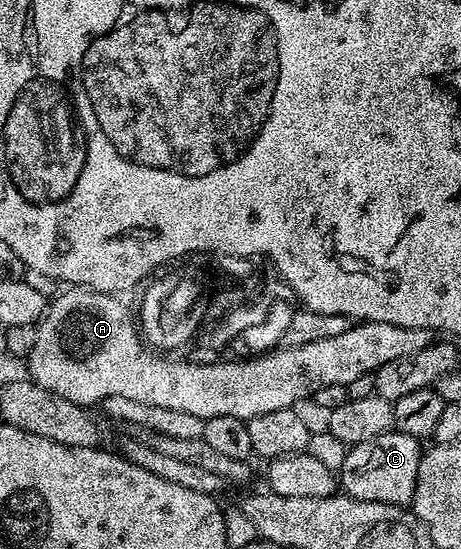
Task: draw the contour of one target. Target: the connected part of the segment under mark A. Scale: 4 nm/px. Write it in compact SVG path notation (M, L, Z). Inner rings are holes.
M69 287L64 291L58 292L48 302L44 317L35 326L35 345L31 347L27 358L28 376L39 387L86 407L96 406L111 395L123 395L127 399L136 399L139 403L151 403L151 407L172 407L175 411L188 411L191 415L203 418L235 415L248 419L267 411L292 409L298 404L296 401L301 401L304 397L305 400L312 398L319 387L348 387L355 379L376 373L379 367L383 367L383 363L415 355L435 340L434 334L423 327L399 327L395 323L362 321L332 339L319 339L319 343L307 343L298 349L277 347L274 348L274 353L265 353L262 357L254 356L229 365L221 364L210 368L206 365L193 365L189 360L161 364L161 361L149 361L149 357L137 349L137 341L133 341L133 332L129 322L125 321L124 314L121 314L121 305L117 301L109 300L109 297L97 297L94 289Z

